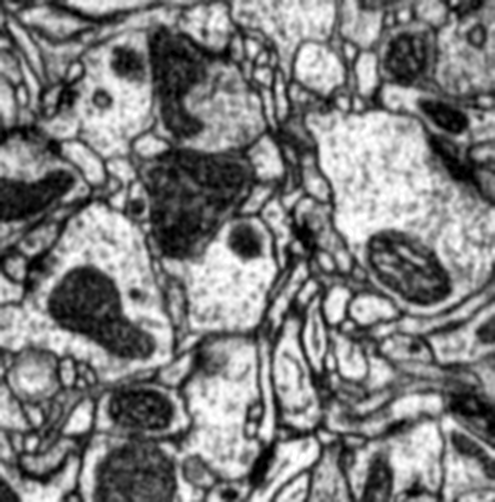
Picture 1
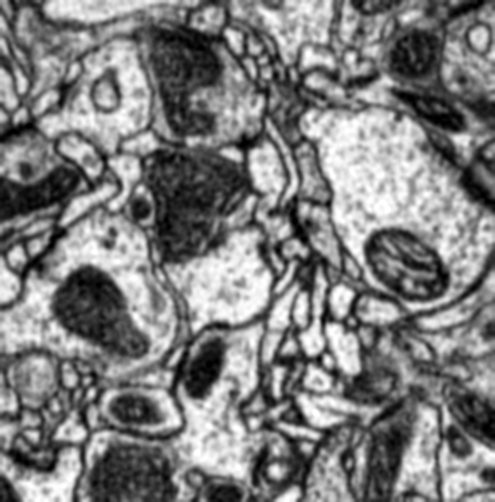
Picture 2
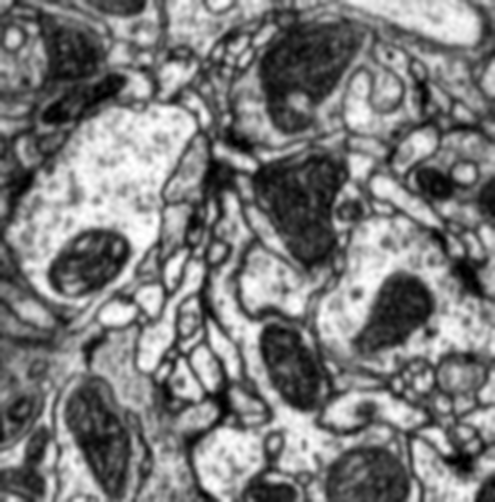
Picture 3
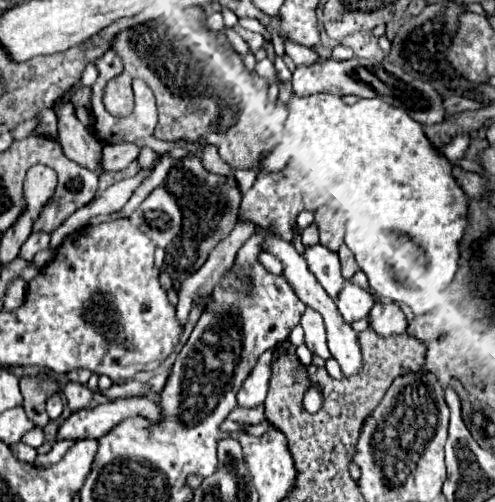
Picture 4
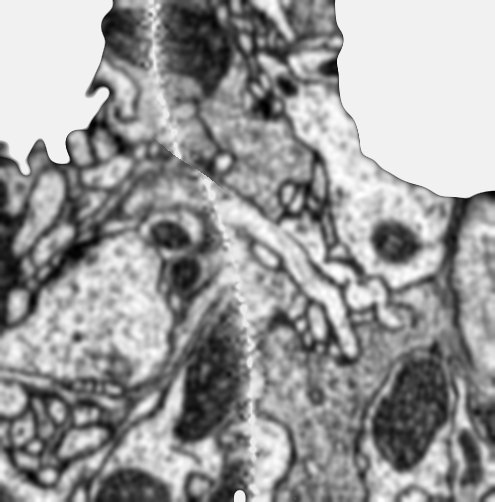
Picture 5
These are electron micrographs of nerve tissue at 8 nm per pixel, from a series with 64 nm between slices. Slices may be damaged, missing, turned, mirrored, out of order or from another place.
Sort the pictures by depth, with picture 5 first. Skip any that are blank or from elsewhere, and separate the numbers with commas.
5, 4, 3, 2, 1

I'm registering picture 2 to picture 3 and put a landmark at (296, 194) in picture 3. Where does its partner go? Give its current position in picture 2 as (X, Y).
(198, 194)

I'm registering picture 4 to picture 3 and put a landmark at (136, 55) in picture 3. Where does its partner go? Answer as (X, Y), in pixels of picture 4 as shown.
(351, 48)

